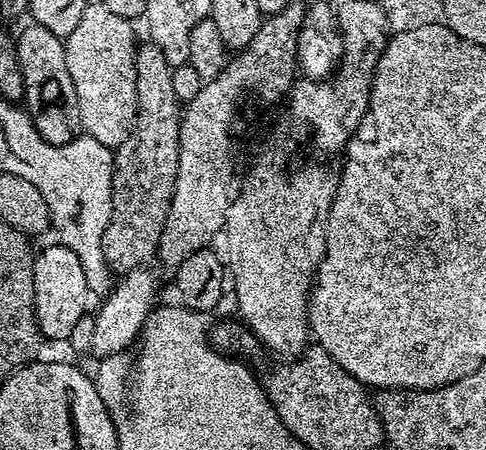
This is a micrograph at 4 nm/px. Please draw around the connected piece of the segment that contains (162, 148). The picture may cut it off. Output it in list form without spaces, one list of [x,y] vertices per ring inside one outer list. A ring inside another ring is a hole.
[[[143,40],[137,43],[134,52],[134,68],[136,70],[136,116],[134,117],[134,127],[128,136],[128,140],[124,140],[124,144],[120,144],[114,150],[114,175],[112,176],[112,216],[108,220],[108,228],[104,228],[104,240],[102,247],[104,248],[104,260],[110,265],[111,271],[115,275],[123,276],[129,270],[137,270],[145,267],[149,258],[153,259],[158,253],[158,245],[160,244],[160,236],[164,232],[164,224],[168,220],[168,208],[172,204],[172,196],[176,188],[176,168],[178,167],[178,153],[180,152],[180,101],[176,96],[176,91],[172,88],[172,76],[175,67],[168,64],[168,60],[164,60],[164,52],[160,52],[160,48],[156,43]]]

